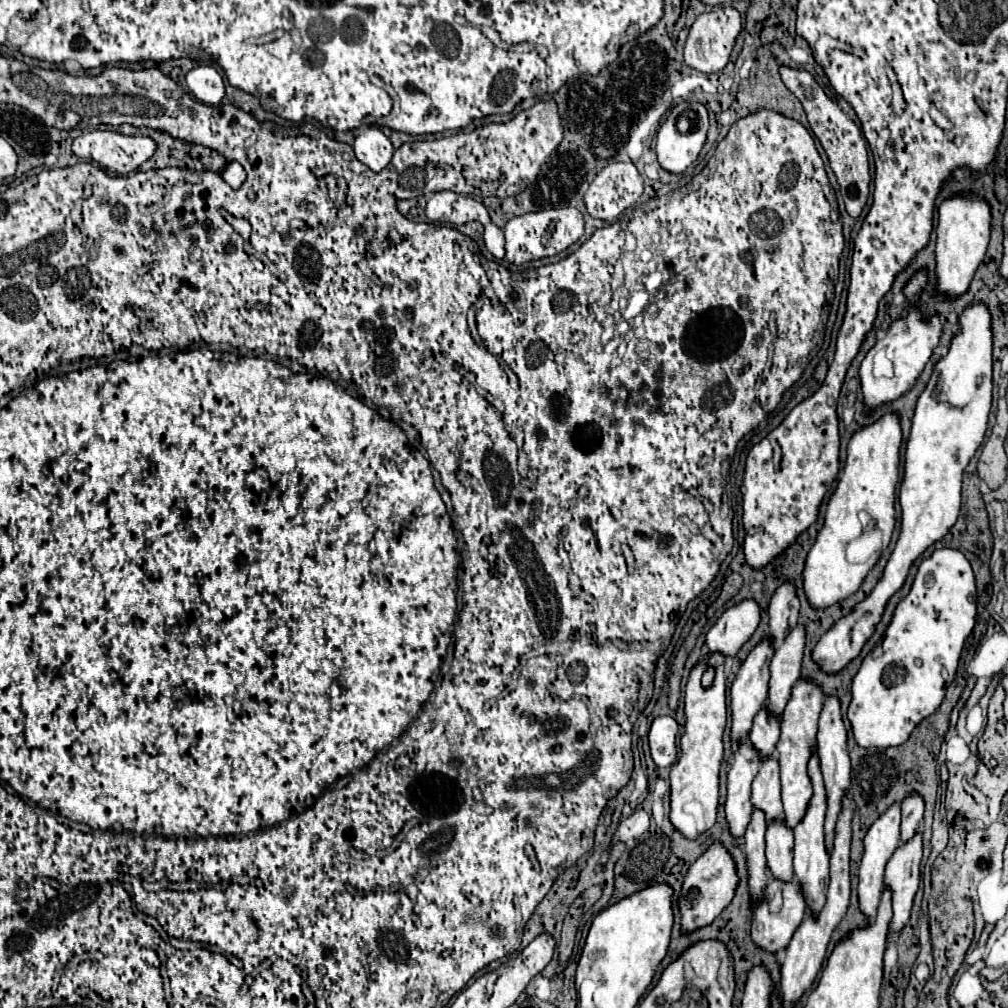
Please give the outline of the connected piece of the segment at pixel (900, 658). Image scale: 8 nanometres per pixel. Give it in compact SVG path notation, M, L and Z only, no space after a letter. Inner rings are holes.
M941 547L921 561L909 595L895 607L891 623L885 629L881 641L881 655L873 657L869 653L863 659L857 675L853 677L853 687L851 687L853 701L847 709L847 717L851 721L857 745L877 747L877 749L901 745L909 739L917 723L929 717L941 705L945 697L945 687L955 677L963 643L971 635L975 625L975 615L977 615L975 599L977 593L975 593L973 569L961 551Z

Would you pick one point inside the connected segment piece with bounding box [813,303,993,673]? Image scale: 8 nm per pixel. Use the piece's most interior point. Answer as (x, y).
(950, 420)

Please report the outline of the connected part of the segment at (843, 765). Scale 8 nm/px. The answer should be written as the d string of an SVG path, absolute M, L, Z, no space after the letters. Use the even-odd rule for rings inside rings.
M827 695L823 703L823 711L819 715L819 729L817 729L817 753L821 759L821 771L825 779L825 789L827 789L827 817L825 817L825 839L827 839L827 849L831 851L833 845L833 825L837 823L837 813L841 811L841 797L849 789L849 755L847 755L847 731L843 725L841 717L841 701L837 695Z

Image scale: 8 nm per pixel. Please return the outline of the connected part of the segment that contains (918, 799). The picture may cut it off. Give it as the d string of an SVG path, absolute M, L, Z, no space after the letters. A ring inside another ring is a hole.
M913 791L903 799L901 805L901 813L903 813L903 821L901 821L901 841L905 841L905 837L911 837L923 819L923 811L925 811L925 801L923 797Z

